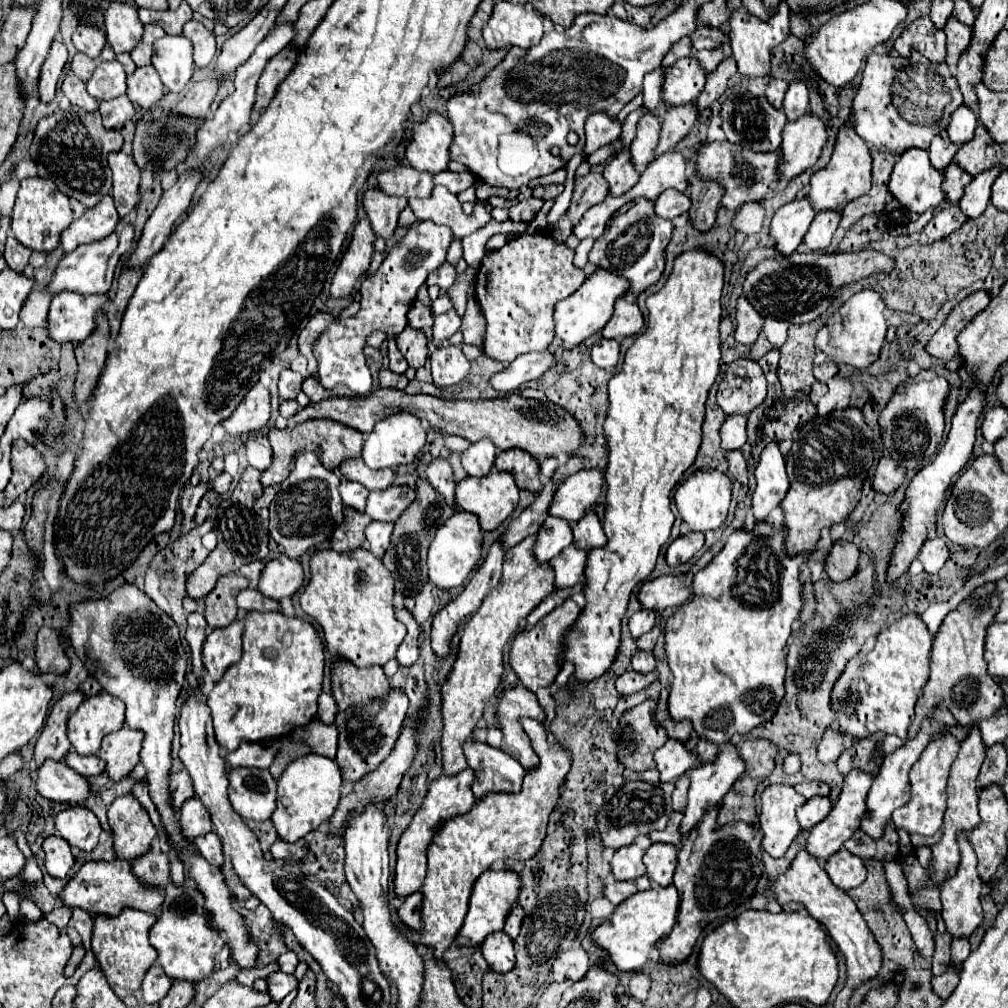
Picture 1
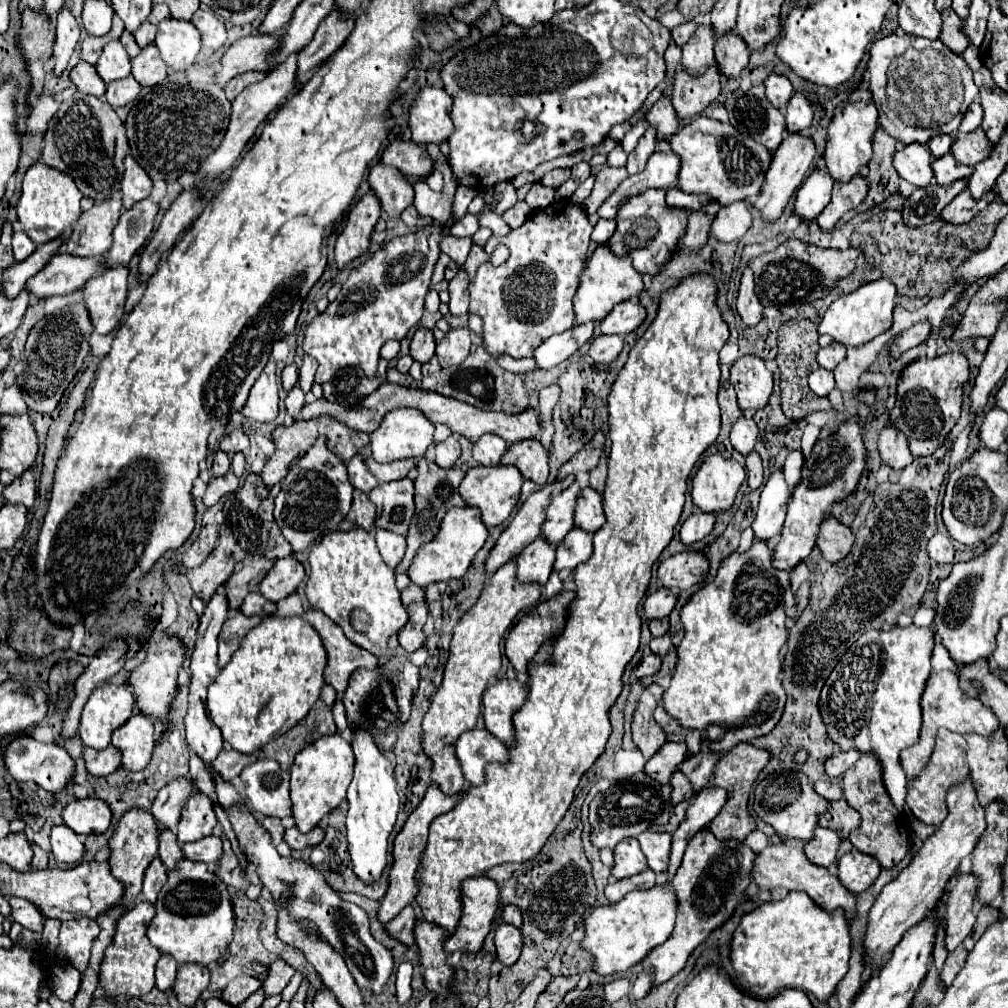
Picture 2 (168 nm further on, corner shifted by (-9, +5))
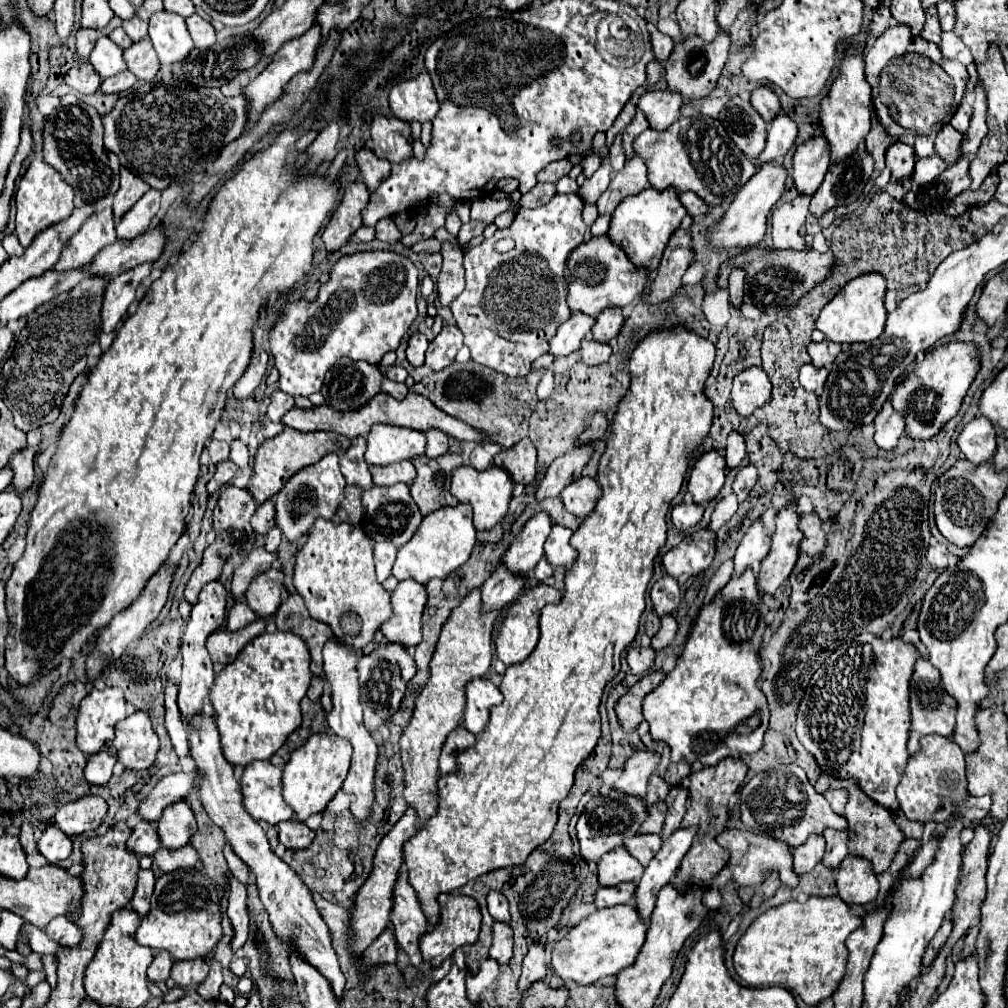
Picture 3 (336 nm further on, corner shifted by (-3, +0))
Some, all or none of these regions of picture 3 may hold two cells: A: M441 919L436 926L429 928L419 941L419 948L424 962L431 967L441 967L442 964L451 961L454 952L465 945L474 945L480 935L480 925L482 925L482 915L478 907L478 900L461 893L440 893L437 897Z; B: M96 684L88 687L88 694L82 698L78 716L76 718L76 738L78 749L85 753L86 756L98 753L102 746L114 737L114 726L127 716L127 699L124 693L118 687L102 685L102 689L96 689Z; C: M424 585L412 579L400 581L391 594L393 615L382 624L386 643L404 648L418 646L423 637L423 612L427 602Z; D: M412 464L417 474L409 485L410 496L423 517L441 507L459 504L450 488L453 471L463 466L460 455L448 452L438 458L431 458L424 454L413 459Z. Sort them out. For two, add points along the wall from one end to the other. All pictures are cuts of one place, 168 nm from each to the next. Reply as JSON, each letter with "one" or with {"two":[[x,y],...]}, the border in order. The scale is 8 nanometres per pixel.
{"A":"one","B":"one","C":"one","D":"one"}

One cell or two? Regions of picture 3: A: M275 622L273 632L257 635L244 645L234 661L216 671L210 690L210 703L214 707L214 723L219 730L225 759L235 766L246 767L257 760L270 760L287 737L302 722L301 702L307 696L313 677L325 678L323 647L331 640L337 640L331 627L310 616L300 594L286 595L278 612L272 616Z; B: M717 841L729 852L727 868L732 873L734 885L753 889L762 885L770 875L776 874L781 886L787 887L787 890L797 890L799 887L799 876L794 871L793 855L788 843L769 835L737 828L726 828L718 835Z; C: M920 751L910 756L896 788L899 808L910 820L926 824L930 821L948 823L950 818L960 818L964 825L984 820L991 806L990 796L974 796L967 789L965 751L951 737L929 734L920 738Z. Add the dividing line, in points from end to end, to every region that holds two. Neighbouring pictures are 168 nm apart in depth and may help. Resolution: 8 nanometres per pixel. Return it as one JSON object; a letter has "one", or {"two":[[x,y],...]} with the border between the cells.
{"A":{"two":[[276,629],[297,634],[305,642],[310,657],[310,672],[313,676]]},"B":"one","C":"one"}

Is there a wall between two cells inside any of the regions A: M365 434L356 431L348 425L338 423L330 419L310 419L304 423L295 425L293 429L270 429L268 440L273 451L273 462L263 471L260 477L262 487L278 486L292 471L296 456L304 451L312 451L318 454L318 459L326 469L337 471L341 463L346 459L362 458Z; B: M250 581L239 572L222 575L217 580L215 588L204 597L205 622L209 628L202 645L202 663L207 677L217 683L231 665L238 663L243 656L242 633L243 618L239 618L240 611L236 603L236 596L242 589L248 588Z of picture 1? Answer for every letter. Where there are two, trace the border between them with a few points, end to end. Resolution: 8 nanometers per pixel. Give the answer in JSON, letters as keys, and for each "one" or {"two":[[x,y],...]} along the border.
{"A":"one","B":{"two":[[239,618],[225,626],[209,629]]}}

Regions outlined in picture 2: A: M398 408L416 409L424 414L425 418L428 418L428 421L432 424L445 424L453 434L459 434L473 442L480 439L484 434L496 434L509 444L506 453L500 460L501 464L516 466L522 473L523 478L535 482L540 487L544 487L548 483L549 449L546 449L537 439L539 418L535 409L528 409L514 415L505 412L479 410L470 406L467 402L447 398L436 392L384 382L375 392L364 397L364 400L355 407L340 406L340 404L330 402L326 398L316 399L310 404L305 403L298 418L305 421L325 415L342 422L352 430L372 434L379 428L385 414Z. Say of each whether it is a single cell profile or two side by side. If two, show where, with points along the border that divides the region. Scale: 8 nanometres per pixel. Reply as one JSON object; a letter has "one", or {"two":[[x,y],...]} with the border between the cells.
{"A":{"two":[[536,437],[521,439],[509,444]]}}

